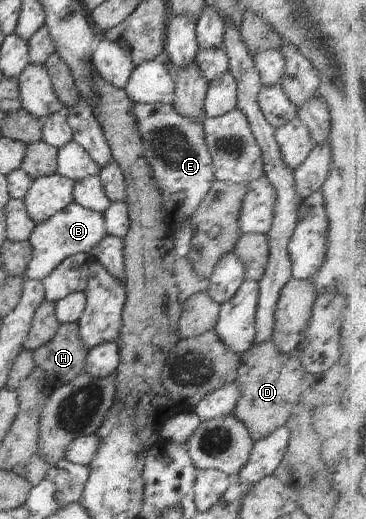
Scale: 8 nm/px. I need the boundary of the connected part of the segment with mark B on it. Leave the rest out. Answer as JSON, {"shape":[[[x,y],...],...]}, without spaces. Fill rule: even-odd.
{"shape":[[[73,201],[65,210],[57,212],[53,218],[36,224],[31,236],[28,238],[32,246],[32,258],[25,270],[24,279],[42,281],[58,264],[61,264],[67,257],[79,253],[90,255],[98,242],[107,235],[105,230],[105,219],[103,214],[83,208]]]}

